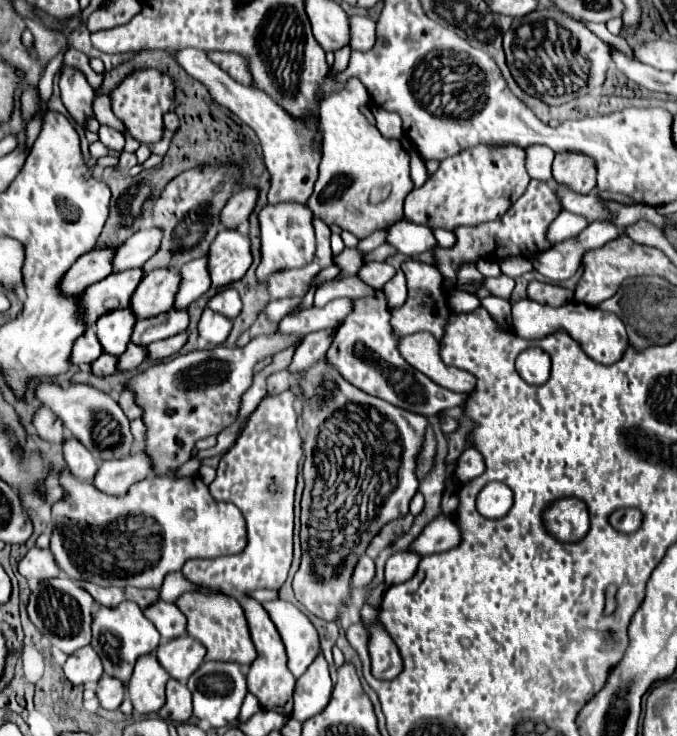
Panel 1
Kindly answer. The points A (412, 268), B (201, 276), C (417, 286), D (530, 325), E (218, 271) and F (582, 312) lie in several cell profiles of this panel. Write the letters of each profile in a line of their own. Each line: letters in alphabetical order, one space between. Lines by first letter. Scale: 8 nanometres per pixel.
A C
B
D F
E

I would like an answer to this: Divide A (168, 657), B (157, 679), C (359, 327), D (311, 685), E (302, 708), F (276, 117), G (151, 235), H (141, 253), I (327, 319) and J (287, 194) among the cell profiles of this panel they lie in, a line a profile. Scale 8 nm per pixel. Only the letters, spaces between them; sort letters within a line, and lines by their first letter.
A
B
C
D E
F J
G H
I

